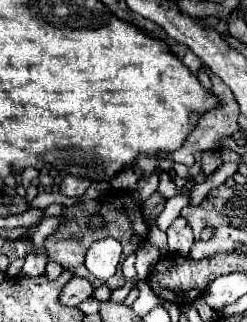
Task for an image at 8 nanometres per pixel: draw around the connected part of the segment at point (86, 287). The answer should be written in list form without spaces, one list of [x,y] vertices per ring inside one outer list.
[[[71,278],[71,282],[65,284],[65,288],[61,290],[61,296],[59,300],[65,304],[65,306],[77,306],[81,304],[83,300],[91,298],[91,294],[95,292],[95,286],[87,280],[87,278]]]

